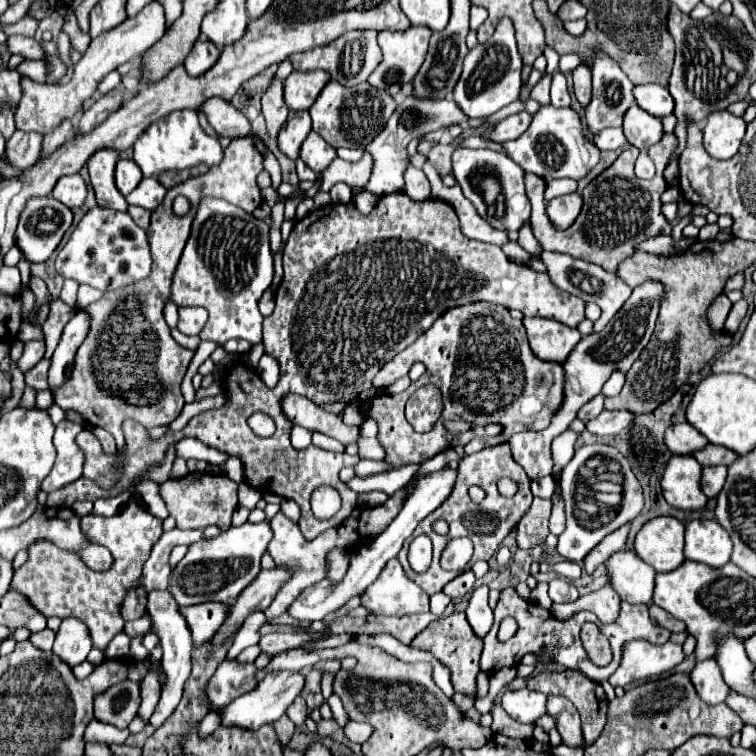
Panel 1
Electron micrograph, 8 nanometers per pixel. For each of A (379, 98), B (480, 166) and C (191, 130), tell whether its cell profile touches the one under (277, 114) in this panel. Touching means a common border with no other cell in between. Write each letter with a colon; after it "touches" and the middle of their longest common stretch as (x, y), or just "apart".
A: apart
B: apart
C: apart

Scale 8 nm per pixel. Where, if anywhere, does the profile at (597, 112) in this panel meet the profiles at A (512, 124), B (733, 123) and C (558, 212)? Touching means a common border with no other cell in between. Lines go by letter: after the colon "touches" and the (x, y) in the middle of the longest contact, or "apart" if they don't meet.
A: apart
B: apart
C: apart

